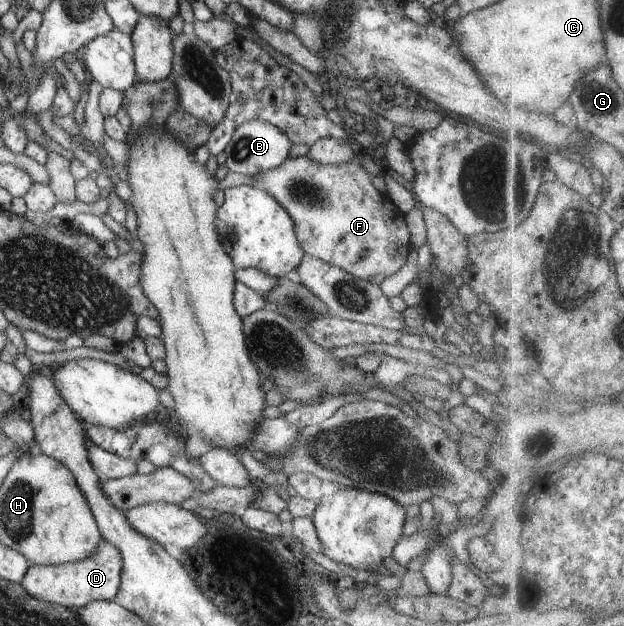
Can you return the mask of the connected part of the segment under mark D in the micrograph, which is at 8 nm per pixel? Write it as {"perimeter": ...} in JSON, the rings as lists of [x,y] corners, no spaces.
{"perimeter":[[[102,537],[97,549],[86,558],[59,565],[32,564],[20,584],[28,591],[28,594],[44,602],[76,610],[89,602],[112,601],[118,594],[122,574],[121,552]]]}

